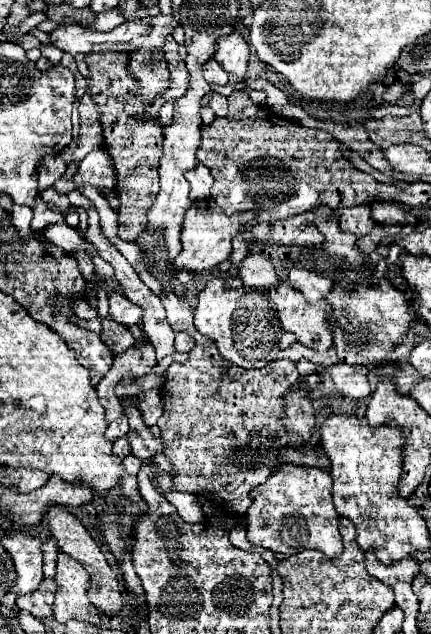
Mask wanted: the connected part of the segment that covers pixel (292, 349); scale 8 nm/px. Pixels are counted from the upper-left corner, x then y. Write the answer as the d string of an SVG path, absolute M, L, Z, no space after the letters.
M294 342L294 344L288 346L286 350L280 350L280 352L278 352L278 358L288 358L288 360L292 360L292 362L298 362L298 360L302 360L302 358L310 360L310 348L304 346L304 344L300 344L300 342Z

